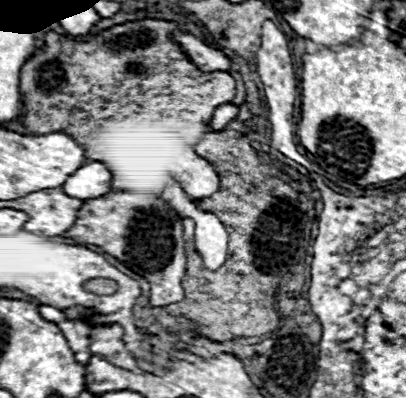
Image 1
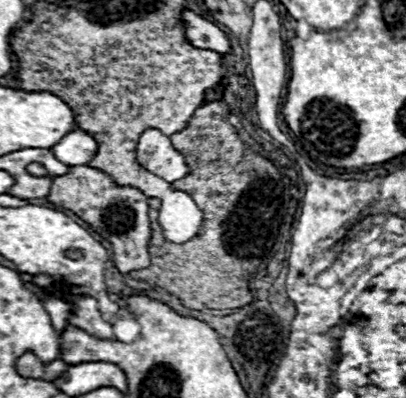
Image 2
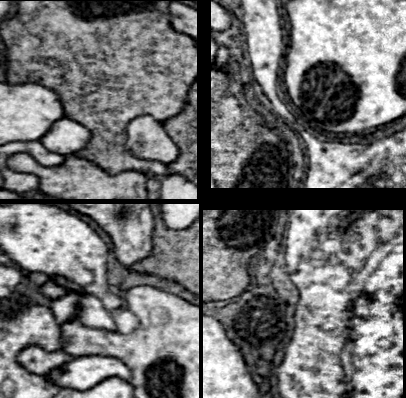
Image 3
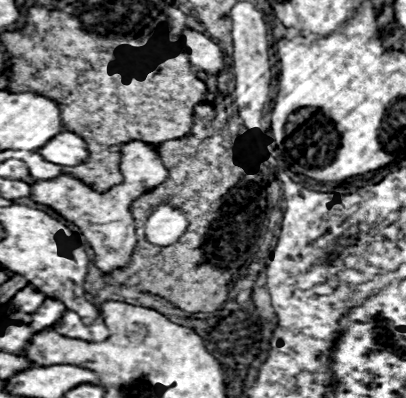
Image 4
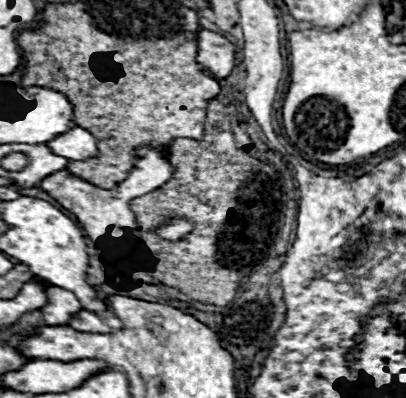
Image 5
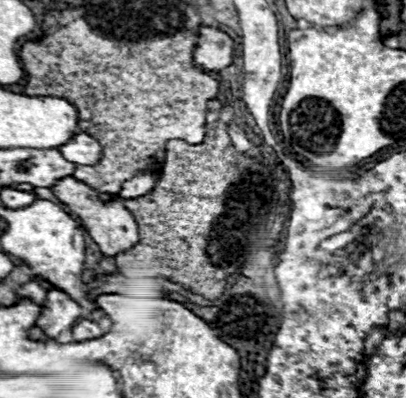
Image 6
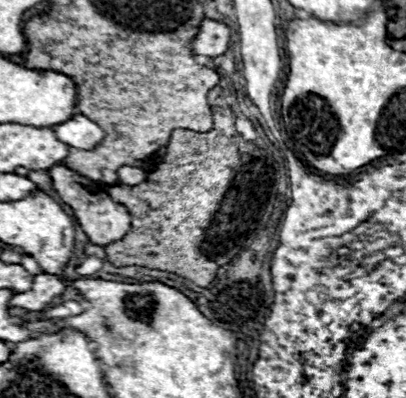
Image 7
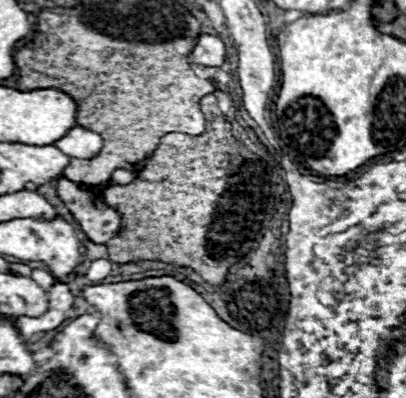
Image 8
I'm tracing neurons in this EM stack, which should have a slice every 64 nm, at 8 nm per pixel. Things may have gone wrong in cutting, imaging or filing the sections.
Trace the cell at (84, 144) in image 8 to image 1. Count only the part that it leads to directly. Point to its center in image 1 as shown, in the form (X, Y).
(92, 180)

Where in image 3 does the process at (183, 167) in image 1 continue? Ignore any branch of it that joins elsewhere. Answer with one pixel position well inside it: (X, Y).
(147, 136)

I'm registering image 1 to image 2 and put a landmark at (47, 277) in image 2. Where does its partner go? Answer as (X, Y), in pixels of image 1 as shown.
(69, 312)

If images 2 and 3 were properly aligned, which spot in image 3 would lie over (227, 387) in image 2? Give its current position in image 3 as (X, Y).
(234, 379)

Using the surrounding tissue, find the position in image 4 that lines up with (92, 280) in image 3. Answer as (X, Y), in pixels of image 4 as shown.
(74, 290)

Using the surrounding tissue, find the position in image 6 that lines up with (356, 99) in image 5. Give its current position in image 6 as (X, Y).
(351, 103)

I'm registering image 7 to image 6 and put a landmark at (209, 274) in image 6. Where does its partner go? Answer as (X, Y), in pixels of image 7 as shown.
(204, 266)

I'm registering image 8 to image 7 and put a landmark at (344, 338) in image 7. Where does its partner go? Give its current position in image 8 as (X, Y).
(366, 336)

